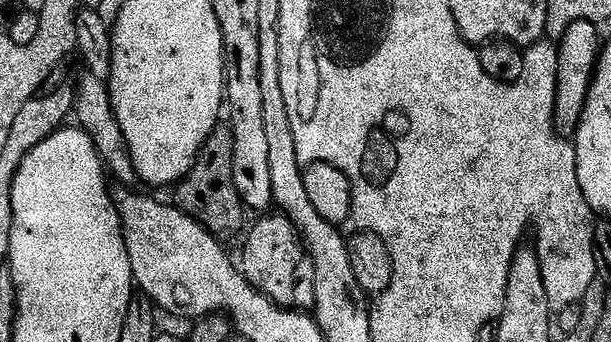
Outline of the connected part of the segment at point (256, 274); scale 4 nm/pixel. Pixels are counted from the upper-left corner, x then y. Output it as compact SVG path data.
M272 212L257 218L260 219L253 224L252 231L251 226L247 231L249 234L244 242L244 255L238 258L244 279L285 310L311 311L316 304L316 273L303 238L283 213Z

